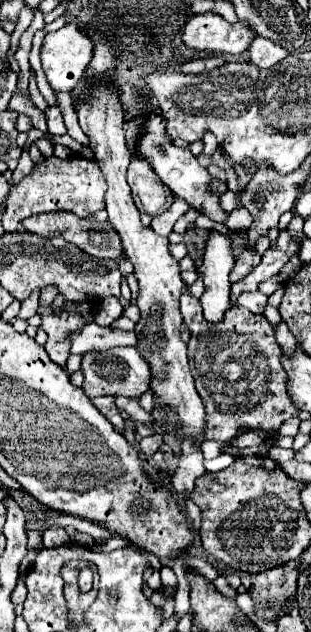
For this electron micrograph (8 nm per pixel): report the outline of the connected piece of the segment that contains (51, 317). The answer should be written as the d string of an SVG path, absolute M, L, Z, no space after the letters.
M37 306L37 314L41 316L41 328L49 336L45 344L49 358L65 368L69 358L69 336L73 332L81 332L85 320L79 312L67 310L65 306L59 310L53 310L53 306Z

